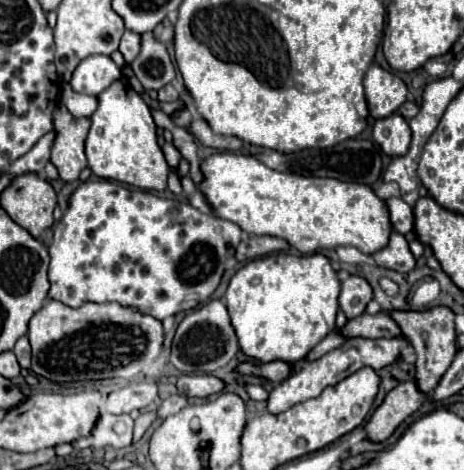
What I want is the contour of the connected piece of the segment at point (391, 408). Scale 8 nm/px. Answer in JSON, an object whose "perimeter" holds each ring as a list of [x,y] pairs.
{"perimeter":[[[406,381],[406,383],[400,383],[398,387],[394,387],[384,397],[382,405],[376,407],[376,411],[368,419],[366,439],[374,441],[374,443],[386,441],[394,433],[394,429],[406,417],[410,417],[426,399],[428,399],[428,395],[420,395],[420,391],[416,391],[414,381]]]}

